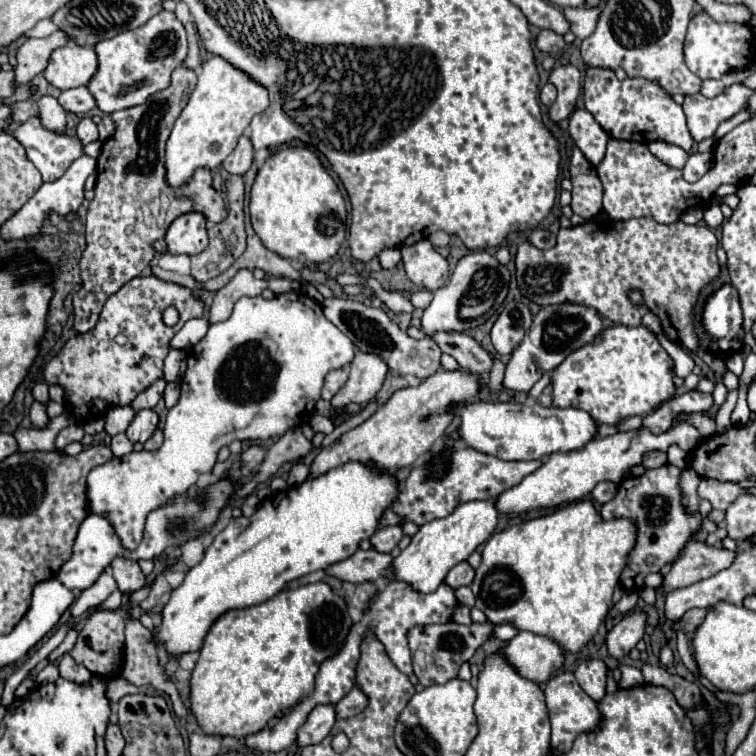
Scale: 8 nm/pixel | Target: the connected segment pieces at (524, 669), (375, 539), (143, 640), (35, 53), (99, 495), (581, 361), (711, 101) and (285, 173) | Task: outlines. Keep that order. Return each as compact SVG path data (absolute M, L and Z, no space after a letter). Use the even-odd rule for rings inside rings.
M519 632L511 638L499 654L527 680L531 682L547 682L553 672L557 672L563 664L563 652L559 644L549 638Z
M385 526L385 528L379 528L379 530L369 538L369 542L371 542L373 550L389 554L389 552L395 548L395 544L399 544L401 538L403 538L403 530L401 530L399 526Z
M125 614L125 666L123 676L137 686L153 686L157 692L165 692L171 698L175 714L185 720L189 711L175 688L175 682L165 674L165 668L159 664L153 634L135 618Z
M53 32L49 38L43 40L27 38L17 52L17 68L15 68L17 84L29 84L39 72L47 68L51 52L65 46L67 42L69 38L61 36L61 32Z
M303 292L279 294L271 300L265 300L263 296L245 296L237 300L229 320L211 324L203 340L193 346L187 358L187 370L181 378L179 402L169 408L165 418L165 440L161 448L153 452L141 450L121 458L111 458L109 462L95 466L89 472L89 512L99 516L105 514L115 534L119 536L121 546L127 550L135 550L141 542L147 514L161 504L169 504L173 496L185 494L203 472L209 472L213 468L219 448L229 446L235 440L243 442L277 438L283 436L287 430L305 424L315 412L317 400L321 398L321 388L327 372L351 364L355 352L355 344L323 316L321 304L317 304Z
M615 324L609 328L603 328L593 342L573 350L553 370L551 386L553 386L553 406L579 408L579 410L585 410L597 424L613 424L619 418L627 420L631 416L647 416L675 396L673 360L665 352L665 348L659 344L659 338L655 336L655 332L651 332L647 326Z
M733 84L715 98L705 98L703 94L685 96L683 112L687 116L687 128L695 142L711 138L723 120L729 120L739 110L745 110L749 106L751 94L753 90L745 84Z
M283 148L267 158L251 188L251 224L265 248L305 264L331 260L345 240L347 210L337 184L309 148Z

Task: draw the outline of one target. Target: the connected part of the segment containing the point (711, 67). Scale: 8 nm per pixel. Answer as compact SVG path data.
M699 12L691 18L687 38L685 38L685 64L693 74L697 74L701 80L707 78L721 78L723 74L743 68L751 64L751 50L753 50L753 32L747 24L731 24L731 22L715 22L709 18L709 14Z

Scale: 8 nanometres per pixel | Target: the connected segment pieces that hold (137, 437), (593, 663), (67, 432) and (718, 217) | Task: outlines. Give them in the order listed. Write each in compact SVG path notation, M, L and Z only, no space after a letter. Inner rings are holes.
M139 410L127 428L127 438L131 442L145 442L157 428L157 414L153 410Z
M585 660L577 666L575 678L579 686L593 698L601 700L605 696L605 684L607 684L607 666L603 660Z
M71 424L71 426L63 428L63 430L57 434L57 438L55 438L55 448L57 448L57 450L63 450L67 444L81 440L83 434L85 434L85 432L83 432L83 426Z
M711 204L711 206L705 210L705 222L707 222L707 226L711 226L711 228L717 228L717 226L721 226L721 224L723 224L723 220L724 216L721 214L719 206Z

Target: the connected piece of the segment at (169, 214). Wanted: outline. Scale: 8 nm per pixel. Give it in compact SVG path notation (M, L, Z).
M179 66L173 70L171 84L165 90L155 92L153 96L147 98L147 102L143 102L139 106L125 108L125 110L111 114L111 118L115 122L115 132L111 138L107 138L103 142L101 154L97 158L95 198L89 202L89 210L87 210L87 234L85 234L87 246L79 260L79 272L81 272L83 284L81 284L81 290L73 296L75 330L79 334L89 332L97 324L101 308L111 294L115 294L123 284L127 284L129 280L139 276L149 266L149 262L155 256L155 250L151 244L165 236L169 224L175 218L179 218L181 214L187 214L187 212L201 212L211 222L225 220L225 212L227 212L225 202L215 192L213 178L207 168L199 168L195 172L193 180L185 188L169 188L165 184L165 166L163 166L165 164L165 142L169 138L169 132L171 132L177 116L183 112L193 88L195 88L195 82L197 82L195 72L187 66Z

